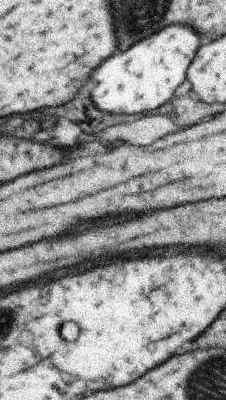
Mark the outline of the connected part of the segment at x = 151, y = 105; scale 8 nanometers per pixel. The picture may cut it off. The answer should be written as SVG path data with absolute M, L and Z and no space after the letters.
M172 23L150 34L128 50L110 56L92 72L94 89L90 92L91 101L103 113L136 114L148 112L162 106L173 98L185 79L185 72L200 46L200 35L184 23Z

